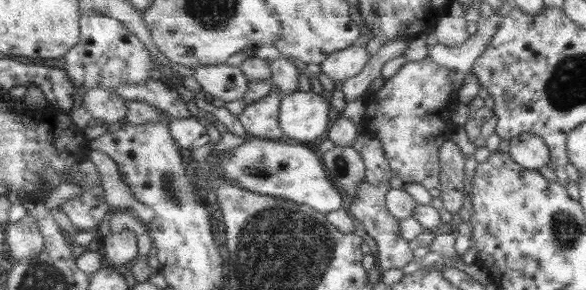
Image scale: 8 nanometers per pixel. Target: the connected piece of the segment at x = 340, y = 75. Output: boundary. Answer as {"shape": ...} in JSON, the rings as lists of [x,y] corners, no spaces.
{"shape":[[[357,43],[341,52],[333,53],[320,68],[339,86],[348,78],[358,76],[367,67],[371,57],[367,46],[361,47]]]}

